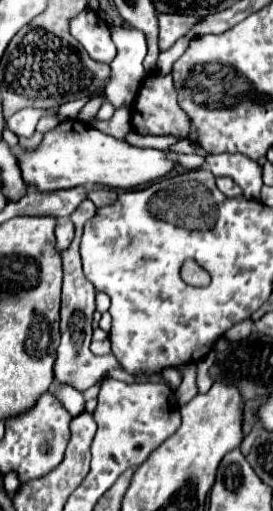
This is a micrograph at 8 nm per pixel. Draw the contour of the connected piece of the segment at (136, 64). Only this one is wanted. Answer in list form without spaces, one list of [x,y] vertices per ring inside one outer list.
[[[111,25],[111,39],[117,47],[117,57],[111,65],[111,83],[105,87],[105,97],[115,107],[131,107],[139,85],[147,75],[143,69],[147,37],[133,27]]]

